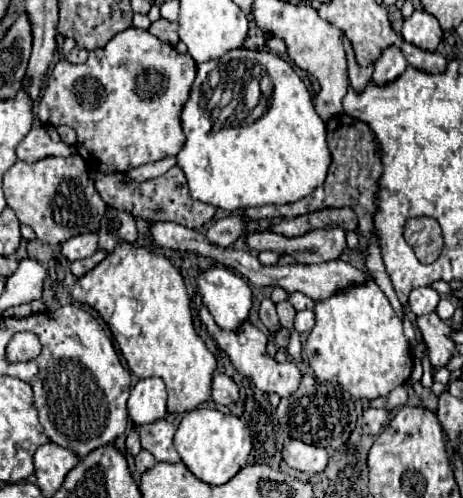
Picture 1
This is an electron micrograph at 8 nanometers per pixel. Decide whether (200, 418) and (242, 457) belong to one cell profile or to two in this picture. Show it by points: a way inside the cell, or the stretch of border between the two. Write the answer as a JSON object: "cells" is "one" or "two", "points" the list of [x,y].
{"cells":"one","points":[[212,438],[242,454]]}

